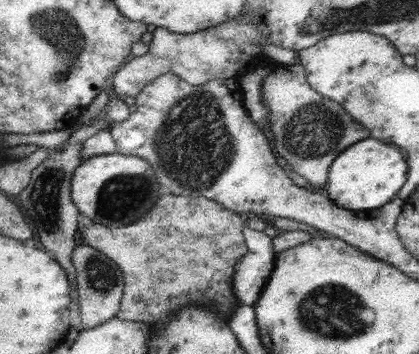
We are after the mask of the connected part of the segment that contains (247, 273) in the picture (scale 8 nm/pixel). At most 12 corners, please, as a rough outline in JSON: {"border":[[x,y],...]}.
{"border":[[246,226],[249,252],[234,274],[237,306],[255,306],[277,254],[272,238]]}

